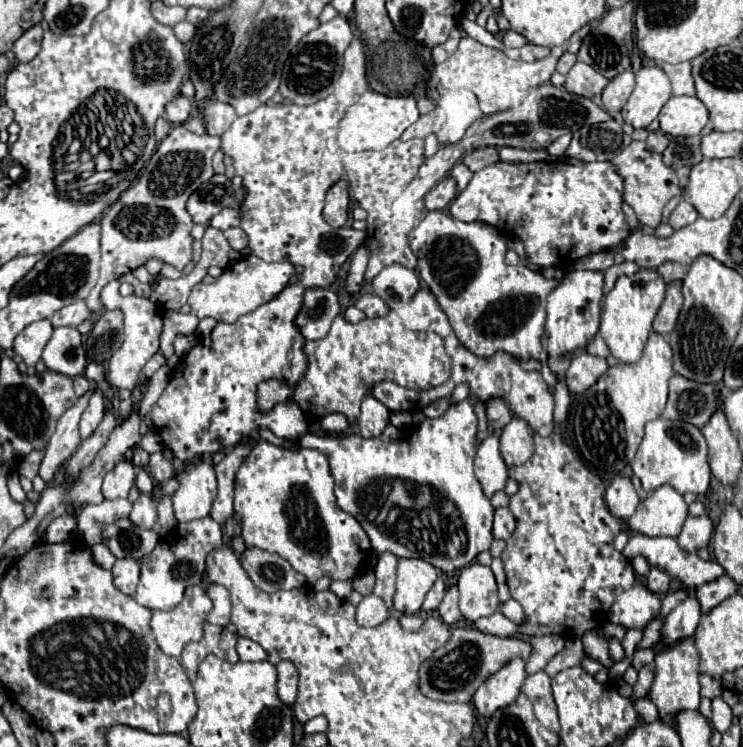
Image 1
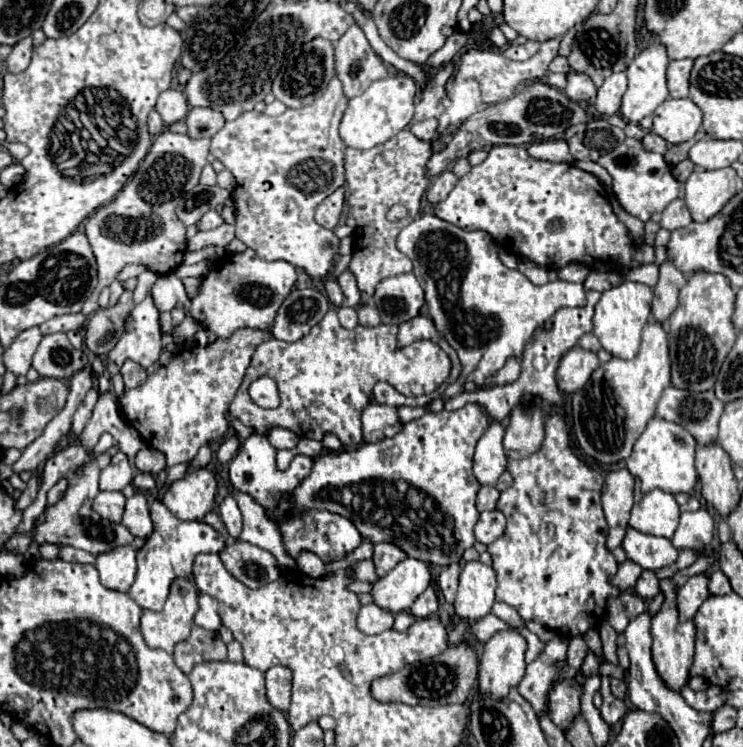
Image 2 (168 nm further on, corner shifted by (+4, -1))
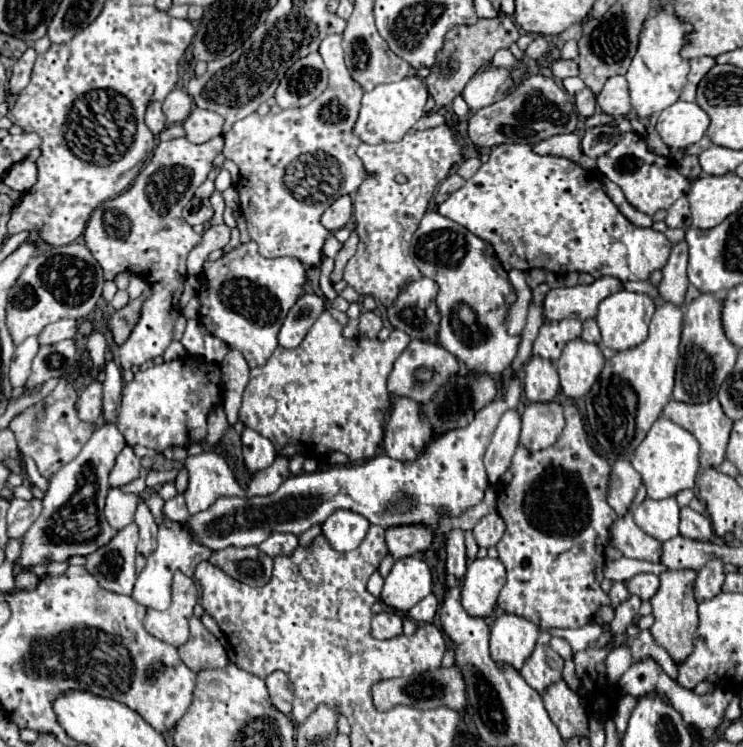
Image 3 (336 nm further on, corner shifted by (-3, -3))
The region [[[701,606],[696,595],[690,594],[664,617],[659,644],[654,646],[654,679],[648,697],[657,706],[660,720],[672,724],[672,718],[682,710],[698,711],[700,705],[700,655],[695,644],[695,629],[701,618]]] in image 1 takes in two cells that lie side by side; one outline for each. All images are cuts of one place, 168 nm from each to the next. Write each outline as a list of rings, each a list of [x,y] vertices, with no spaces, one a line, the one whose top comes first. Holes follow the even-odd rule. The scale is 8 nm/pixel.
[[[691,593],[682,604],[675,606],[670,614],[664,617],[659,644],[673,645],[681,639],[694,636],[701,615],[699,600]]]
[[[695,637],[685,638],[673,645],[654,646],[654,679],[648,697],[657,706],[660,720],[672,724],[672,718],[682,710],[698,711],[700,705],[700,655]]]

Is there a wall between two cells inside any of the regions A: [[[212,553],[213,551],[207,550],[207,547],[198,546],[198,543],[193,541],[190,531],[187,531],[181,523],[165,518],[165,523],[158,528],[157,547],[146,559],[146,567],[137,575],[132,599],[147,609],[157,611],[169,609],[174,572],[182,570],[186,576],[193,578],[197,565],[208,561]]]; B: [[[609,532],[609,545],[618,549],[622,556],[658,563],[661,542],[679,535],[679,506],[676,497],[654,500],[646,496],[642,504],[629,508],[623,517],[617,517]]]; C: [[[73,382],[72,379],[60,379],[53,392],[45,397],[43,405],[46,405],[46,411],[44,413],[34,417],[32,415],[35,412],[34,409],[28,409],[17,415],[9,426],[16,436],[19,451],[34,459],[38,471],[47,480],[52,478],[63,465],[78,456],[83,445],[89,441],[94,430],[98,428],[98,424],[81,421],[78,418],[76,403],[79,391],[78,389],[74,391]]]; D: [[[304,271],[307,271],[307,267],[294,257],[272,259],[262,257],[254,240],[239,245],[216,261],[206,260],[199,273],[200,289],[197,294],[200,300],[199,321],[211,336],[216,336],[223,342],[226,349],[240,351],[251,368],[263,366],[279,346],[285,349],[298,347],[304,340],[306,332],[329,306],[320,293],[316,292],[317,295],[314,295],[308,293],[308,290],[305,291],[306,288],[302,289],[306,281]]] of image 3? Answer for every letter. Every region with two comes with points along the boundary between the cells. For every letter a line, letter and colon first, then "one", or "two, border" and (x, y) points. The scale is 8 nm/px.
A: one
B: two, border (633, 507), (633, 520), (647, 534), (661, 541)
C: one
D: two, border (304, 290), (287, 311), (285, 319), (276, 335), (279, 345)

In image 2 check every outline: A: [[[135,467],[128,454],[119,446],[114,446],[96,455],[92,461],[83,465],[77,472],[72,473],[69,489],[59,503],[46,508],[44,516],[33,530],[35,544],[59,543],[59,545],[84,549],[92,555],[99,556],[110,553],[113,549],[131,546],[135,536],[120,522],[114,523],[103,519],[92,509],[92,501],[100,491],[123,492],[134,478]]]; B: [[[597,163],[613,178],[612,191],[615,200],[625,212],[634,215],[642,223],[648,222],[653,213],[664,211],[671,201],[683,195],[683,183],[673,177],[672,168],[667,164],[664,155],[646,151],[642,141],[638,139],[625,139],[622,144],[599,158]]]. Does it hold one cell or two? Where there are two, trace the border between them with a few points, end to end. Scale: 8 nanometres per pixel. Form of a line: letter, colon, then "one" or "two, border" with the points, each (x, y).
A: two, border (120, 448), (99, 472), (98, 488), (100, 490)
B: one

